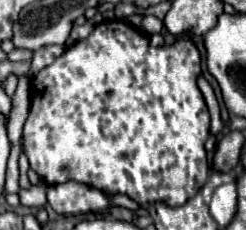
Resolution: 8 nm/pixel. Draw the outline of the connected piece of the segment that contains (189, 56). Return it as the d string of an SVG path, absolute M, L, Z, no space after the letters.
M102 21L94 27L94 31L74 43L72 47L68 47L50 67L44 67L38 75L32 77L32 89L30 89L30 113L28 119L24 123L24 153L30 161L30 167L38 173L38 177L48 183L48 185L58 185L58 183L66 183L66 181L76 181L88 187L94 187L102 193L108 195L128 195L130 199L134 199L136 203L144 205L144 203L164 203L168 207L180 207L184 205L188 199L192 199L202 185L206 183L210 169L208 169L208 161L206 161L206 149L204 143L210 135L210 115L208 115L208 107L204 103L204 97L198 89L198 77L202 75L200 69L200 51L194 45L194 41L190 37L182 37L176 39L172 45L160 45L154 47L150 45L150 39L146 33L142 33L140 29L136 29L134 25L130 25L128 21Z

